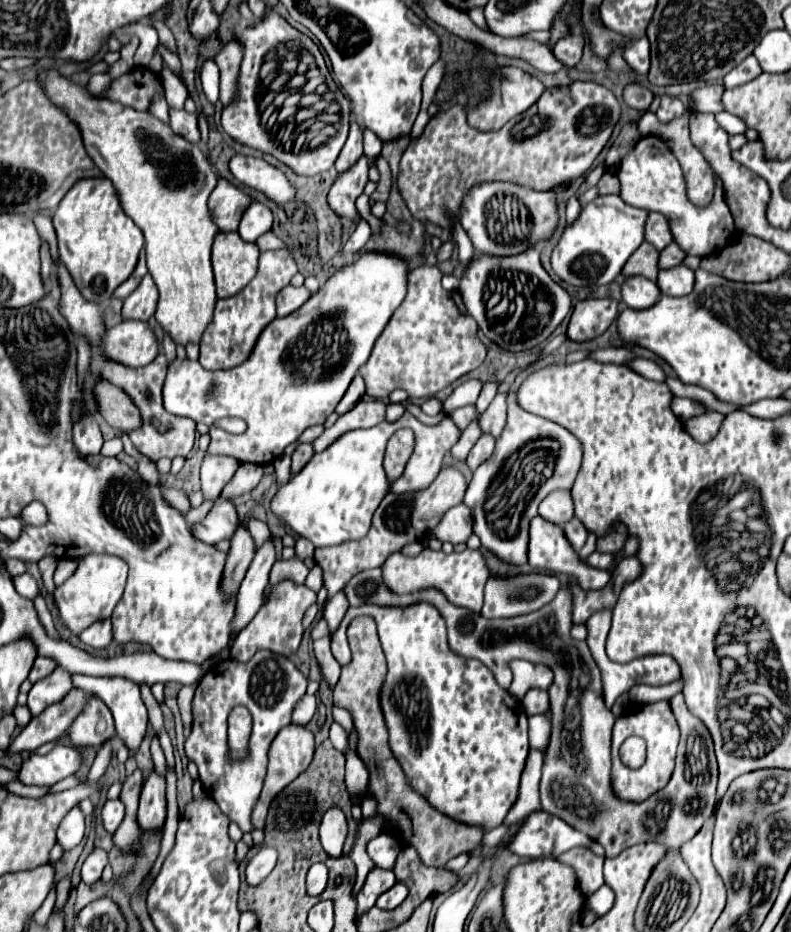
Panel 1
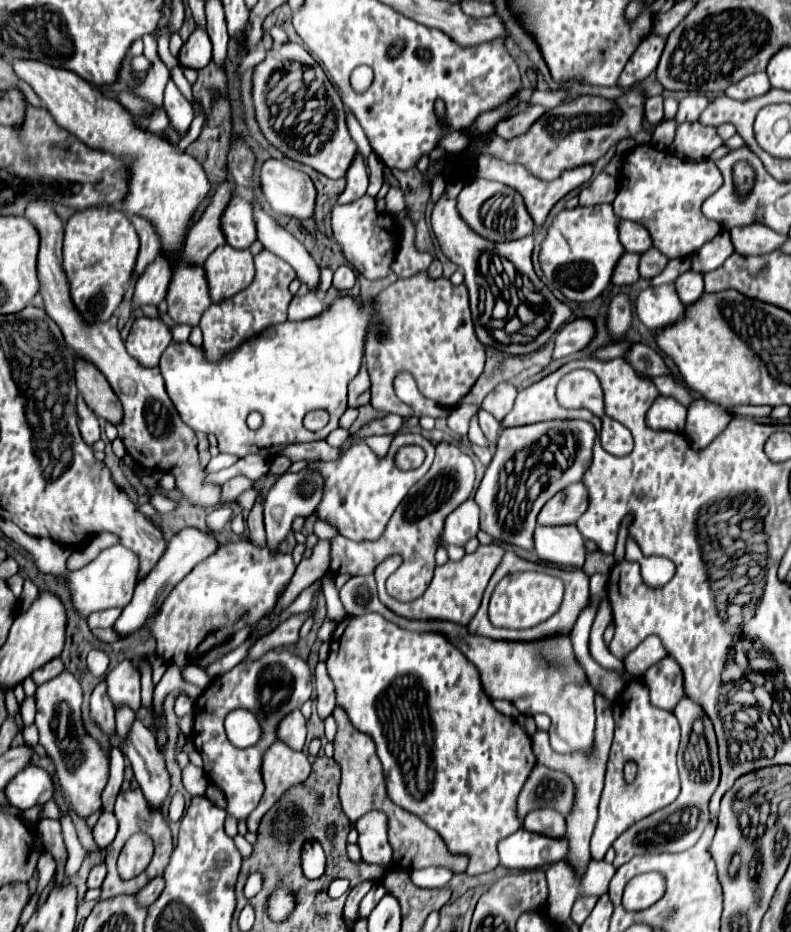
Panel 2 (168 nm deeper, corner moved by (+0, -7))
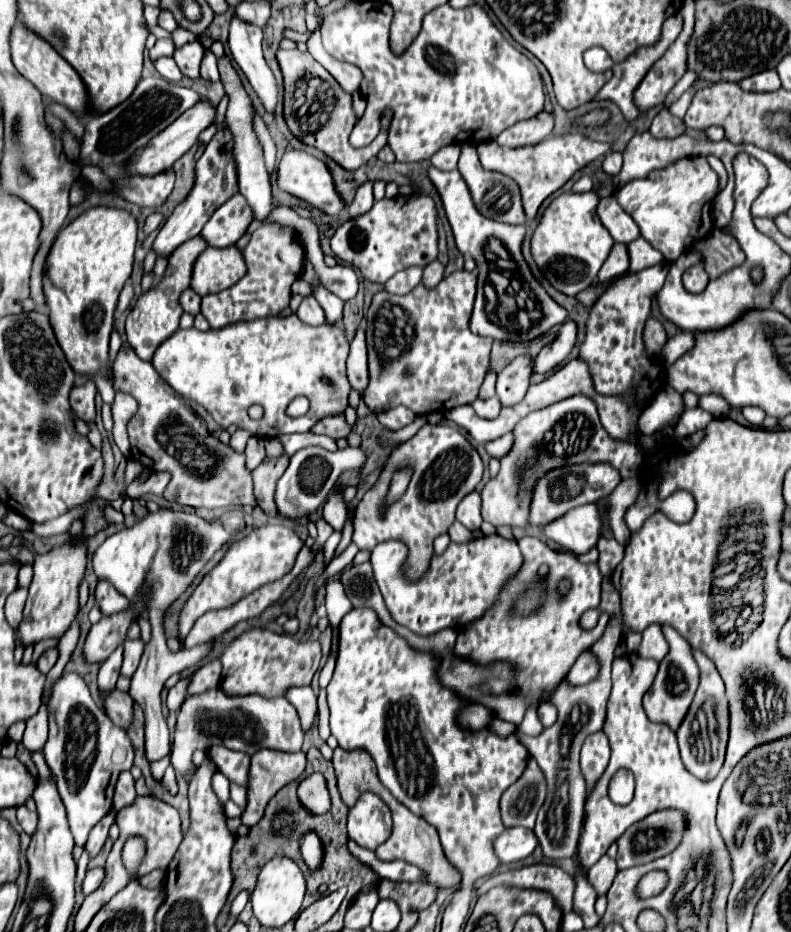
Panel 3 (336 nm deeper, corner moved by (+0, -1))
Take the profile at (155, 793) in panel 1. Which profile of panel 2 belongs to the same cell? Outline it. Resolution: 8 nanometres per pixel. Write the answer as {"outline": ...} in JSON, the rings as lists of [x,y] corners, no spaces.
{"outline":[[[135,720],[127,742],[121,742],[115,734],[111,738],[111,744],[121,748],[123,754],[131,760],[135,778],[149,806],[153,810],[161,808],[169,794],[171,780],[169,780],[169,772],[165,766],[165,758],[161,750],[157,748],[155,736],[139,720]]]}

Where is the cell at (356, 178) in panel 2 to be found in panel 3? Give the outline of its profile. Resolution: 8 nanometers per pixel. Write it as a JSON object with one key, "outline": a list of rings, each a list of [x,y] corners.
{"outline":[[[365,182],[357,188],[357,194],[355,194],[355,200],[349,204],[347,212],[351,218],[357,218],[357,216],[363,216],[367,214],[371,208],[373,208],[373,184],[371,182]]]}

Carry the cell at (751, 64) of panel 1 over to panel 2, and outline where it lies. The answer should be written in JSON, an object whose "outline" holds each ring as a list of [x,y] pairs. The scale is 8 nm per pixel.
{"outline":[[[755,72],[755,74],[749,74],[745,76],[743,80],[739,80],[737,84],[729,86],[725,90],[725,94],[729,98],[735,98],[735,100],[747,100],[747,98],[753,98],[753,96],[761,96],[769,90],[769,80],[767,80],[767,74],[765,72]]]}

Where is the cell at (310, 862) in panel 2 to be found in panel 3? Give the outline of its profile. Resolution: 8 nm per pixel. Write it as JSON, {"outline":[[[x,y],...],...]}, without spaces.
{"outline":[[[309,832],[309,834],[303,838],[301,854],[303,854],[303,860],[305,860],[305,864],[307,864],[309,868],[319,868],[319,866],[321,866],[323,848],[321,848],[321,842],[319,842],[317,834]]]}

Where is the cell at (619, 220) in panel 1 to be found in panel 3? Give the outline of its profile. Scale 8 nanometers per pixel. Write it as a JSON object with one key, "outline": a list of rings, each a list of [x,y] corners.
{"outline":[[[565,192],[559,194],[543,212],[533,238],[531,238],[531,254],[543,276],[551,282],[551,286],[565,296],[575,296],[585,290],[591,282],[595,282],[599,268],[611,252],[613,238],[605,232],[601,220],[597,220],[597,204],[599,198],[593,192],[575,194]]]}

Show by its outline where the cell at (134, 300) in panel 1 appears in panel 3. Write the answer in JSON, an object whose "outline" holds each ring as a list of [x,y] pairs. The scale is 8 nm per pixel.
{"outline":[[[225,126],[225,128],[221,128],[221,130],[215,132],[215,136],[211,138],[211,142],[205,146],[203,156],[197,160],[197,164],[195,164],[195,184],[193,184],[191,192],[173,210],[173,214],[167,218],[167,222],[159,230],[159,234],[155,238],[155,244],[153,244],[153,248],[157,250],[157,254],[169,256],[185,240],[199,236],[201,228],[211,218],[211,214],[221,204],[225,204],[231,196],[235,196],[237,192],[239,192],[239,186],[237,186],[237,164],[233,160],[233,134]]]}

